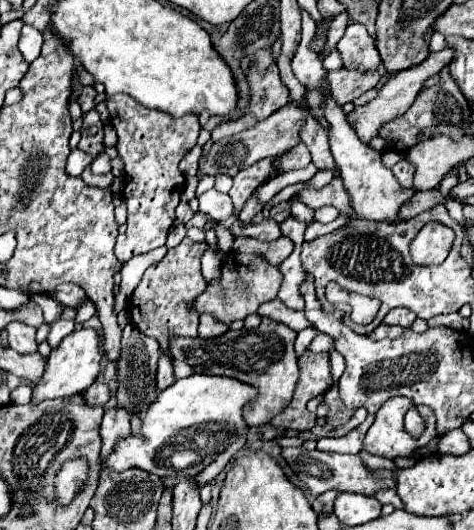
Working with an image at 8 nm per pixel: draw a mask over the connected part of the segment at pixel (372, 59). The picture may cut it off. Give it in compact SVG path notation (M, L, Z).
M348 24L342 40L338 42L338 52L344 60L344 68L370 72L382 64L374 38L366 32L366 26L362 24Z

